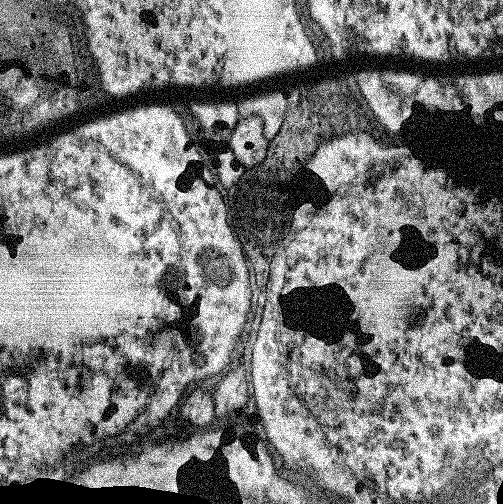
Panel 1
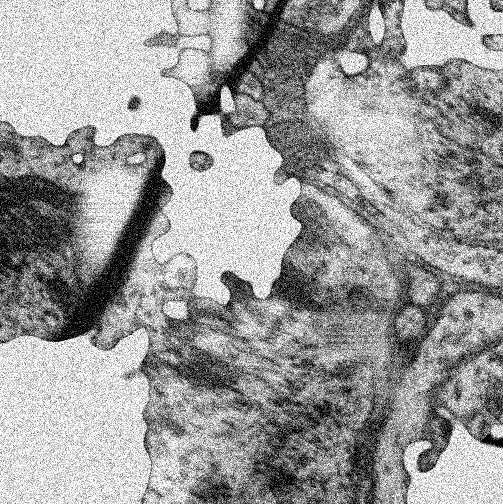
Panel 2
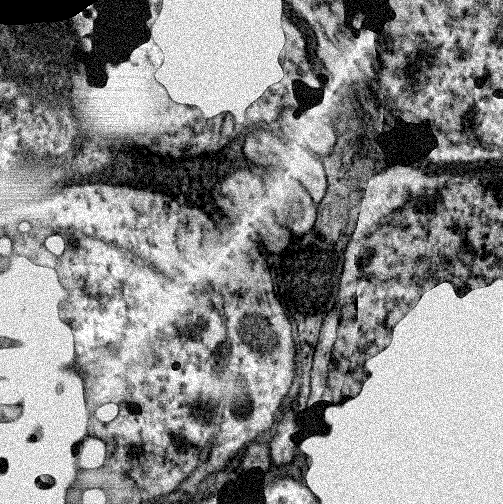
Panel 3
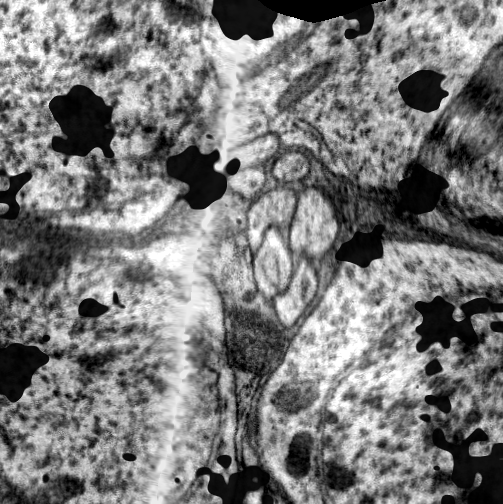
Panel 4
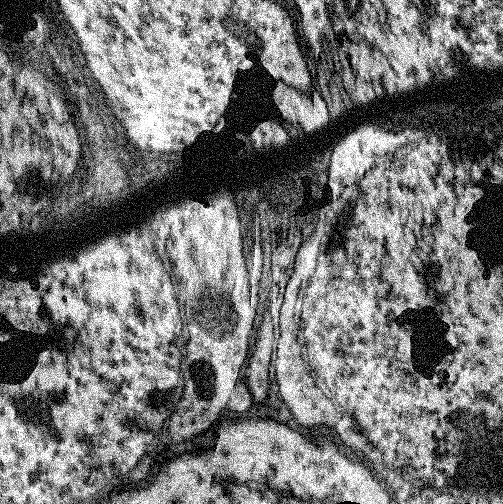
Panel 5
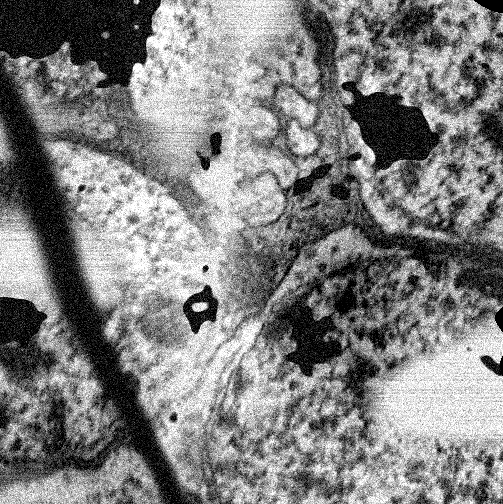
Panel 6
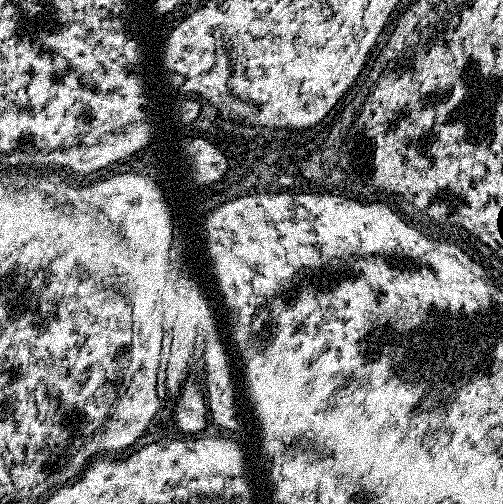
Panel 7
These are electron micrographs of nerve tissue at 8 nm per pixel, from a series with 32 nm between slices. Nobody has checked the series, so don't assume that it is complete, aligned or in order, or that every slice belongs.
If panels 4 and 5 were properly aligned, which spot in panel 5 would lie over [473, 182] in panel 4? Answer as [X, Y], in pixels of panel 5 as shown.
[36, 119]

